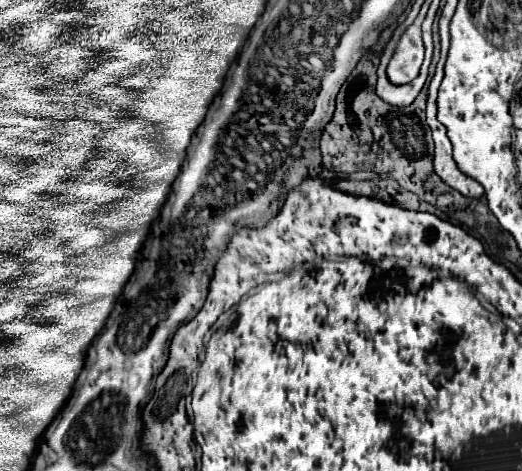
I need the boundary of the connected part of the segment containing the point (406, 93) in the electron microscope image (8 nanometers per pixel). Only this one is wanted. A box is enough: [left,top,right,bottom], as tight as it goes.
[377,41,427,107]

